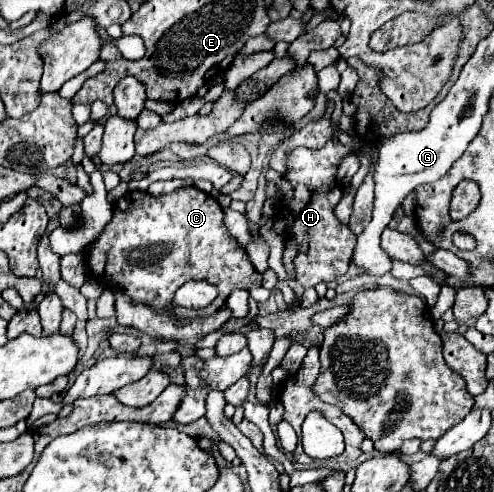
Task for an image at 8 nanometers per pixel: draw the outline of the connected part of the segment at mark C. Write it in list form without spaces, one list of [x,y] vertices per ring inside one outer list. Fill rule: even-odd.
[[[185,186],[181,190],[175,190],[175,192],[159,196],[159,198],[155,198],[147,192],[139,192],[139,190],[131,192],[131,202],[129,202],[129,198],[119,198],[115,202],[113,218],[101,230],[97,240],[87,248],[85,266],[87,266],[89,274],[95,280],[99,280],[103,286],[117,288],[123,294],[127,294],[135,304],[149,306],[157,312],[171,310],[175,318],[213,314],[225,304],[231,290],[235,290],[235,288],[249,290],[251,284],[261,282],[261,274],[253,268],[245,250],[239,248],[237,242],[227,234],[227,230],[223,226],[223,210],[221,210],[219,202],[215,206],[213,196],[209,196],[209,194],[205,194],[205,192],[201,192],[193,186]],[[157,248],[163,248],[163,252],[155,254]],[[187,280],[207,280],[209,284],[217,286],[219,288],[217,298],[203,310],[187,310],[187,308],[181,308],[181,306],[173,306],[175,290],[181,284],[185,284]]]

